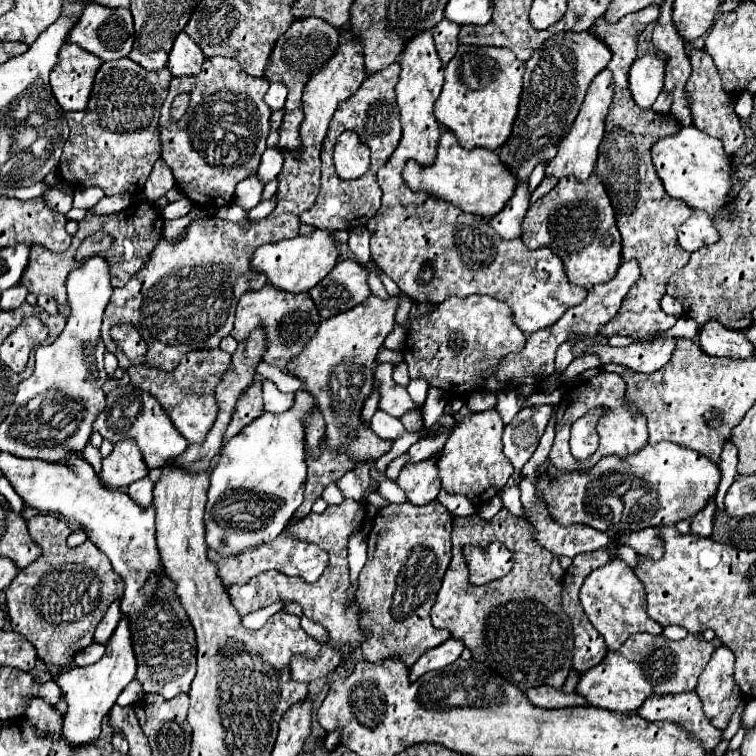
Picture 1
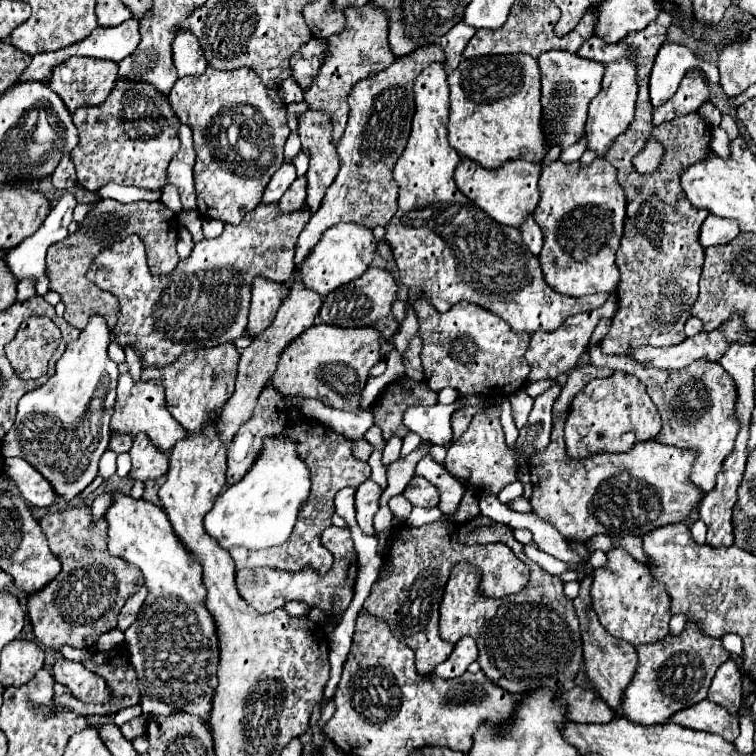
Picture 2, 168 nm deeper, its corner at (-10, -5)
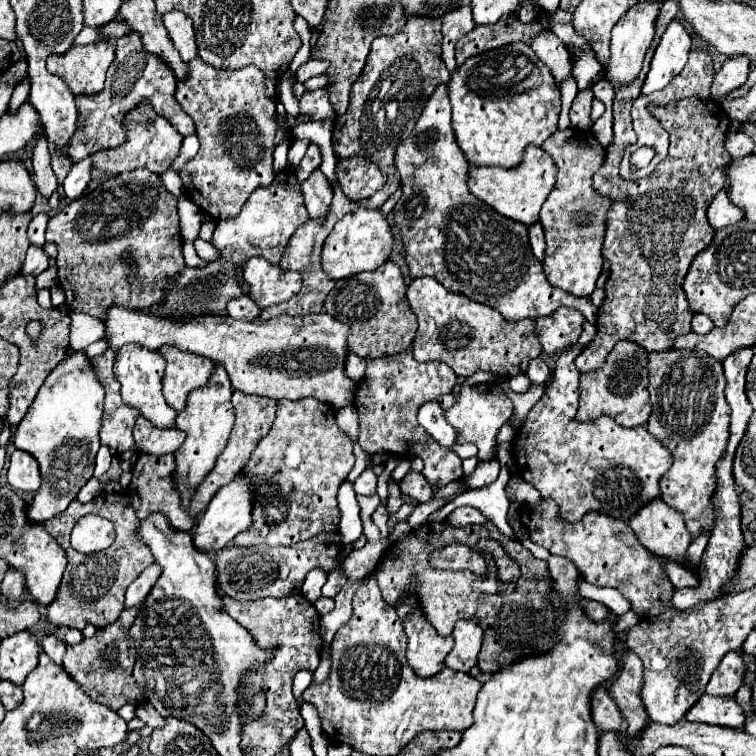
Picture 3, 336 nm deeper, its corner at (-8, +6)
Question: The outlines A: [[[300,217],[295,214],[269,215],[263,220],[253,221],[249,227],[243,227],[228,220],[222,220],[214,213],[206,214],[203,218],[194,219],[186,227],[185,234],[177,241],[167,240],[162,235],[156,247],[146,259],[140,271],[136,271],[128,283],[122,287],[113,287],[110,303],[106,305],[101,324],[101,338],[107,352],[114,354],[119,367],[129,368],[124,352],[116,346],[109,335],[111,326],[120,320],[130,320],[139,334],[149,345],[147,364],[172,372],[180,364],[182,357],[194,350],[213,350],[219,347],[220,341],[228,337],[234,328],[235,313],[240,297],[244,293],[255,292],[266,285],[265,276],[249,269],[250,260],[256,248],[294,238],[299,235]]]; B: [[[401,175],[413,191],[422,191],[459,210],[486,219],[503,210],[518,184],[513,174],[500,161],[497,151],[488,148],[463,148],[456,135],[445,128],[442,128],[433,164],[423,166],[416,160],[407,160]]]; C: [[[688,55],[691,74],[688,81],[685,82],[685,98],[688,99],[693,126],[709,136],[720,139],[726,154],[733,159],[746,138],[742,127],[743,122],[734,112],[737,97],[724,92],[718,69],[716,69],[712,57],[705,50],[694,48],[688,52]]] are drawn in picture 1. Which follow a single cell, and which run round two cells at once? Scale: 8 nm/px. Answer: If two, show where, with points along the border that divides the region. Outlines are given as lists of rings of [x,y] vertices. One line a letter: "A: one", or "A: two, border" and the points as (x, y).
A: one
B: one
C: one

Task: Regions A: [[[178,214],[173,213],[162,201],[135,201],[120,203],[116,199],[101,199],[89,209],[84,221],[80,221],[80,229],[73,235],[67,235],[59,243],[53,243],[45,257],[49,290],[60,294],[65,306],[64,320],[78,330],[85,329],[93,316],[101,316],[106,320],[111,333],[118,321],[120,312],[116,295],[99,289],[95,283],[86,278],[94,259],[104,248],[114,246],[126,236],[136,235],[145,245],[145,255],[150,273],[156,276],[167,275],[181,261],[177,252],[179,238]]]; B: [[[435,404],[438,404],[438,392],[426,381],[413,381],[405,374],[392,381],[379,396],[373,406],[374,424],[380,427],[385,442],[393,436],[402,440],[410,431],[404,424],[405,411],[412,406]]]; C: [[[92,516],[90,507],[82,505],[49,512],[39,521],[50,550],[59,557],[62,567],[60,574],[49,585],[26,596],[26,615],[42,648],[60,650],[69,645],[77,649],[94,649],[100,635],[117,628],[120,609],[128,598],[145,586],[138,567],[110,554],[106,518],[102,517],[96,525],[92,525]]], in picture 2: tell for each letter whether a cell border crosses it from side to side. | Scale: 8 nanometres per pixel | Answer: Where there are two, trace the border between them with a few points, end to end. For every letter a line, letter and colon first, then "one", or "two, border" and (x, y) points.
A: one
B: one
C: one

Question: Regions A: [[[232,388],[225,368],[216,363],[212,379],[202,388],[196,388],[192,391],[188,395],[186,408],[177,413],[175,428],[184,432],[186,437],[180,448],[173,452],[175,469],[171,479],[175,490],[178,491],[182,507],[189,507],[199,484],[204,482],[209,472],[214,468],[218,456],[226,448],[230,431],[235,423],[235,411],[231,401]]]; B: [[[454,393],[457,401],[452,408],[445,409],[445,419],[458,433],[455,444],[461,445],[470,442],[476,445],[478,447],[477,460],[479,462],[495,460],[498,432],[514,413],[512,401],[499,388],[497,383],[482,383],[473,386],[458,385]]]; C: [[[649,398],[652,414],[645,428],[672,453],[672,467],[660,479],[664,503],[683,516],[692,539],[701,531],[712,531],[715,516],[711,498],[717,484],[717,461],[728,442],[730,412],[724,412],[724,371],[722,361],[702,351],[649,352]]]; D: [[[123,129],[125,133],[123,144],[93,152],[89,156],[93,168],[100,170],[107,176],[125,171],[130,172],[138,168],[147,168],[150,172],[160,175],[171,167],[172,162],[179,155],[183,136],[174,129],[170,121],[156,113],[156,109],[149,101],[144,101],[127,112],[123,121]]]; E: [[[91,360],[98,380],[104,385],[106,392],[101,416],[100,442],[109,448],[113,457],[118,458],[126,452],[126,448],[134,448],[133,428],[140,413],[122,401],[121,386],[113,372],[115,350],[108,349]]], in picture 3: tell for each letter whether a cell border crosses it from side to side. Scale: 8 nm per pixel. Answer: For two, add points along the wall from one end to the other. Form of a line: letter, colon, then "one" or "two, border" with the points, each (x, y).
A: one
B: one
C: one
D: one
E: one

